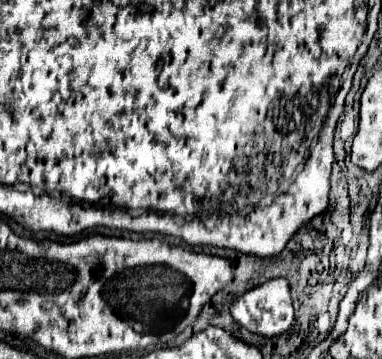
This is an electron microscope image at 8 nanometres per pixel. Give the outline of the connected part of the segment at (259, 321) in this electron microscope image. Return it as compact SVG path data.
M274 278L274 280L268 280L256 288L248 290L238 300L234 300L234 304L230 306L230 314L240 326L244 326L250 332L260 334L260 336L278 336L278 334L286 332L294 322L294 308L292 308L292 296L290 296L288 280L286 278Z

